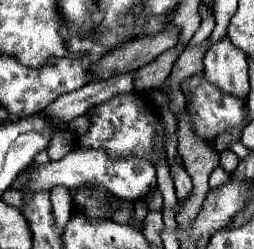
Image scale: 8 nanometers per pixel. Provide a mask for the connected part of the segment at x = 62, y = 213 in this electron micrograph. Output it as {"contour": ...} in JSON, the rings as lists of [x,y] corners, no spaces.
{"contour":[[[59,185],[57,189],[51,189],[51,205],[55,213],[55,223],[59,229],[63,229],[73,211],[73,197],[69,189],[65,189],[63,185]]]}

